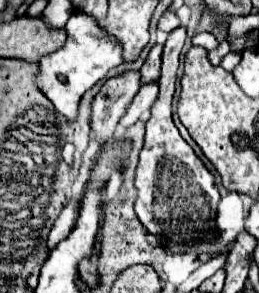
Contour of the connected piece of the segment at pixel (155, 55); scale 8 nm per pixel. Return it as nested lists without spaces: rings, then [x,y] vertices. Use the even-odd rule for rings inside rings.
[[[155,44],[145,60],[145,64],[141,66],[141,78],[143,84],[157,80],[159,78],[159,66],[161,66],[161,54],[163,54],[163,44]]]

